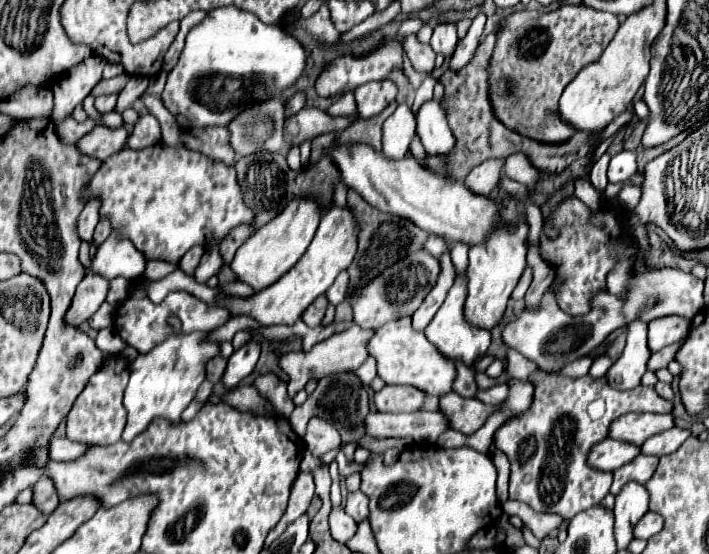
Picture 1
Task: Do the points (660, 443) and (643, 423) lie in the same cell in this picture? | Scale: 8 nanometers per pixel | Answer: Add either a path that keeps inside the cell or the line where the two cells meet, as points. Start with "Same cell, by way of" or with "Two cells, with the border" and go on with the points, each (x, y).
Two cells, with the border (640, 447), (651, 436), (667, 431), (674, 425)

